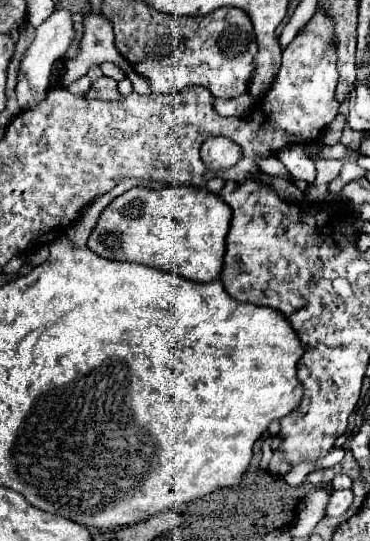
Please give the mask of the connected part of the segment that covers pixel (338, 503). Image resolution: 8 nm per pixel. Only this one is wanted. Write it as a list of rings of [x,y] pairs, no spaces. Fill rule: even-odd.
[[[336,490],[332,494],[332,498],[330,498],[328,508],[326,508],[326,516],[332,516],[332,518],[342,516],[350,508],[352,498],[354,498],[354,492],[352,490]]]

